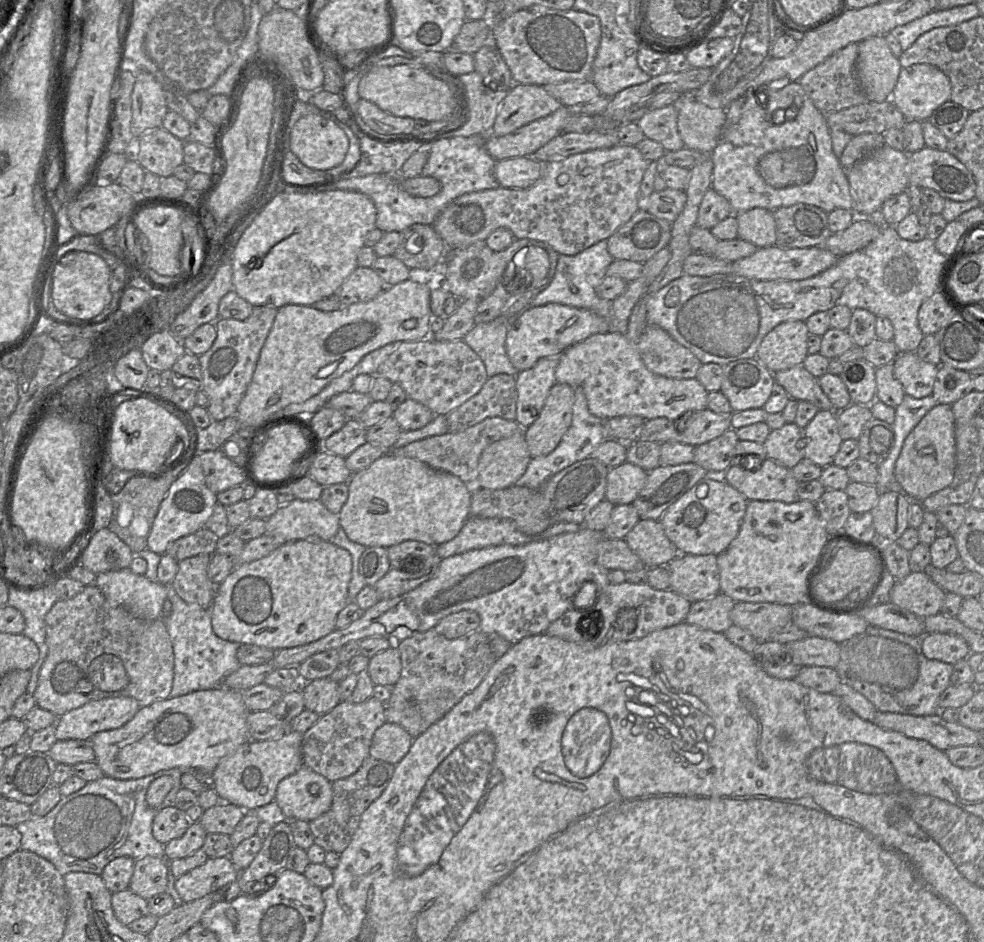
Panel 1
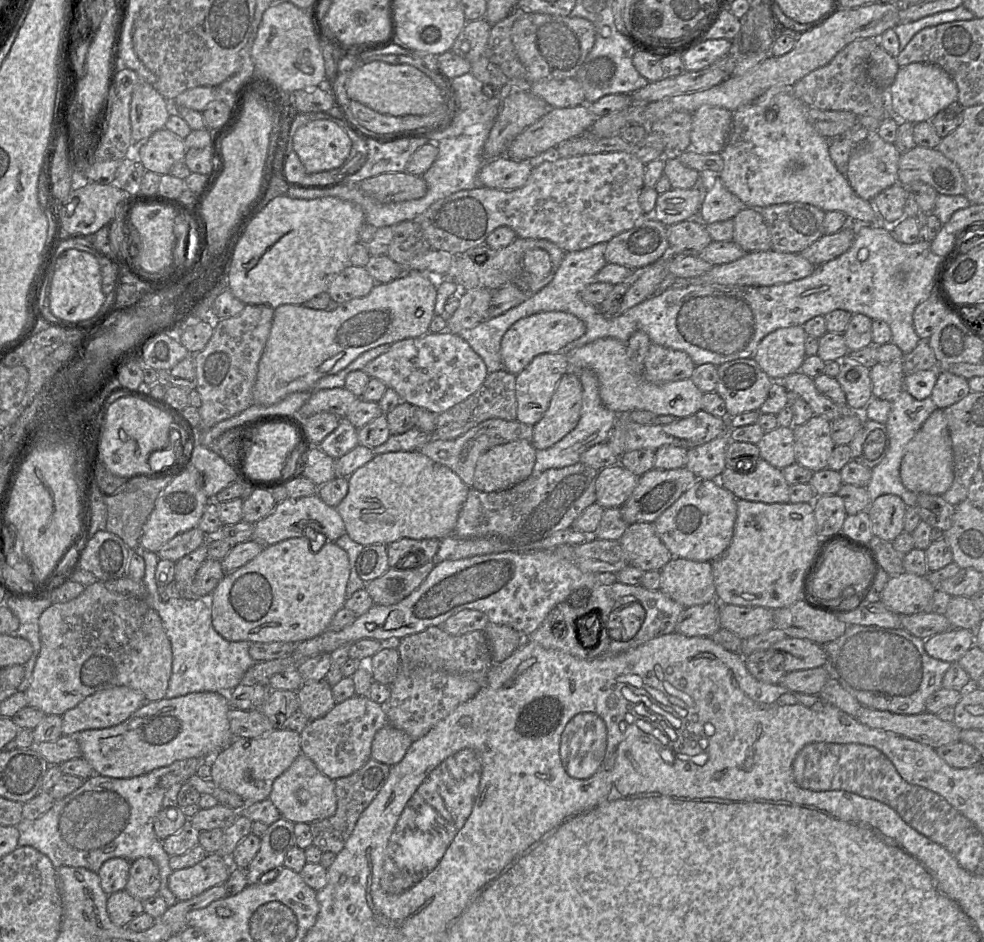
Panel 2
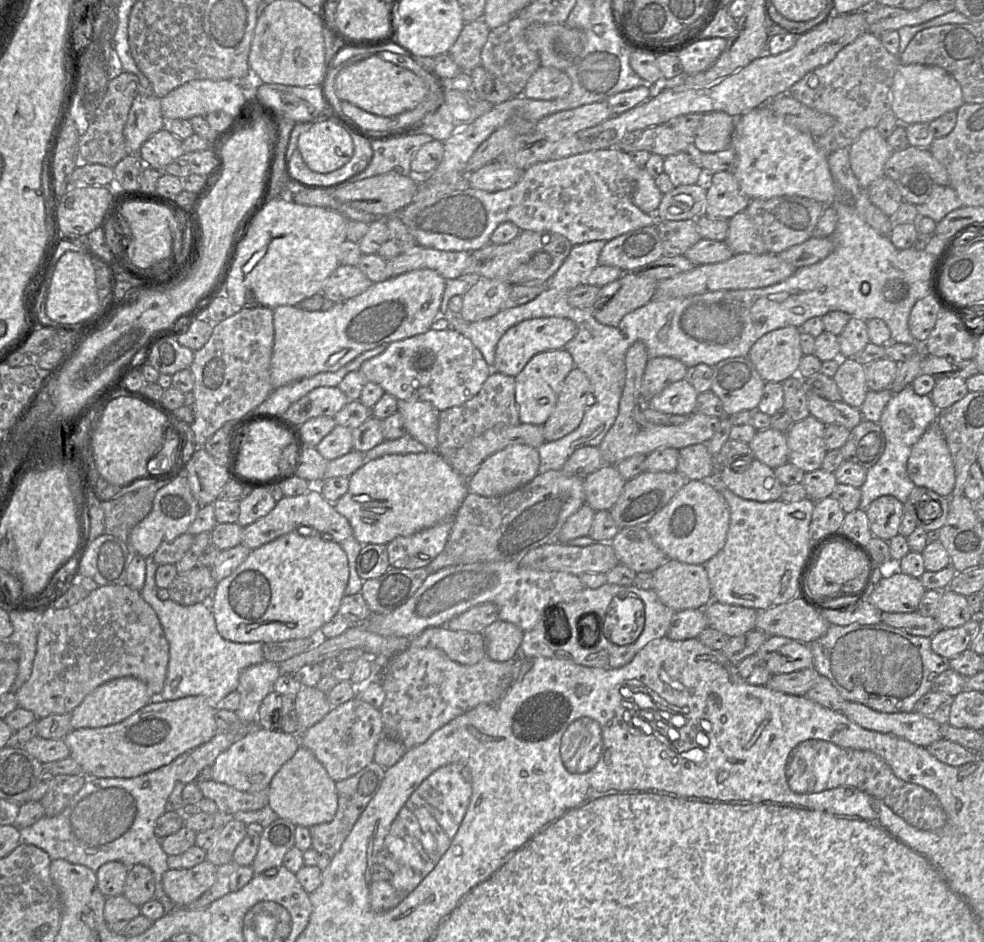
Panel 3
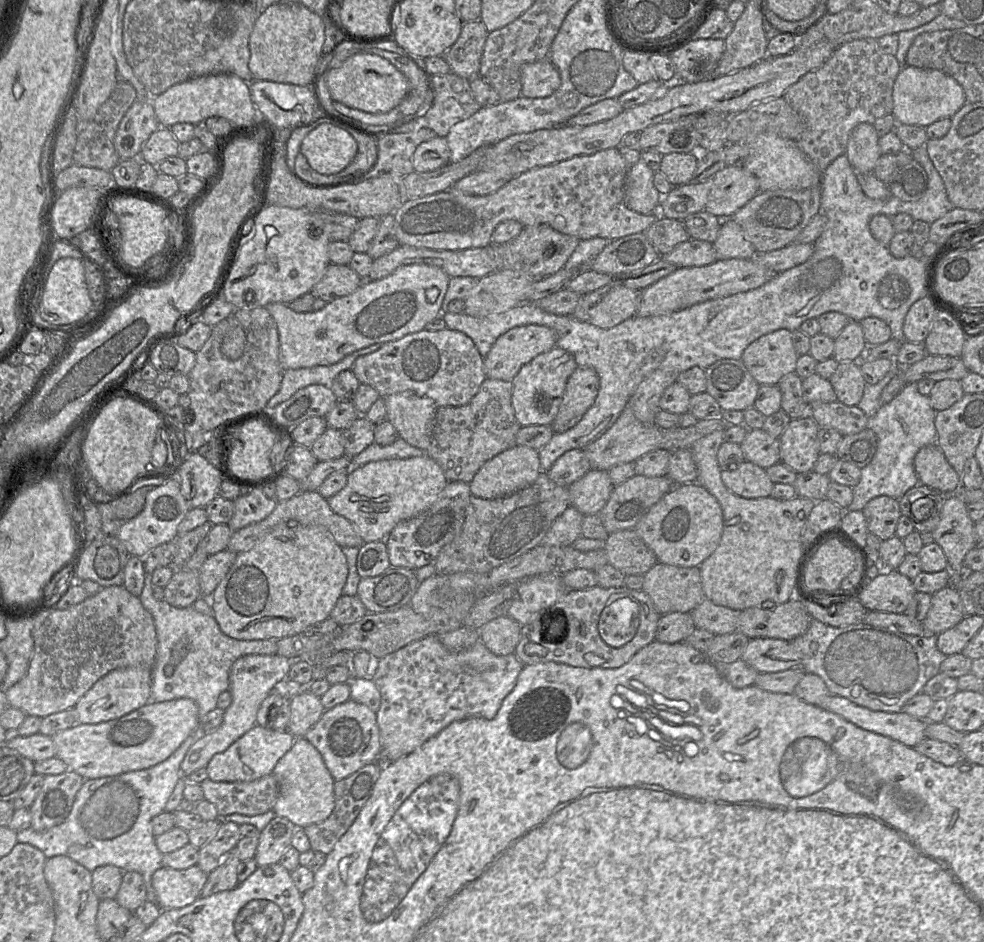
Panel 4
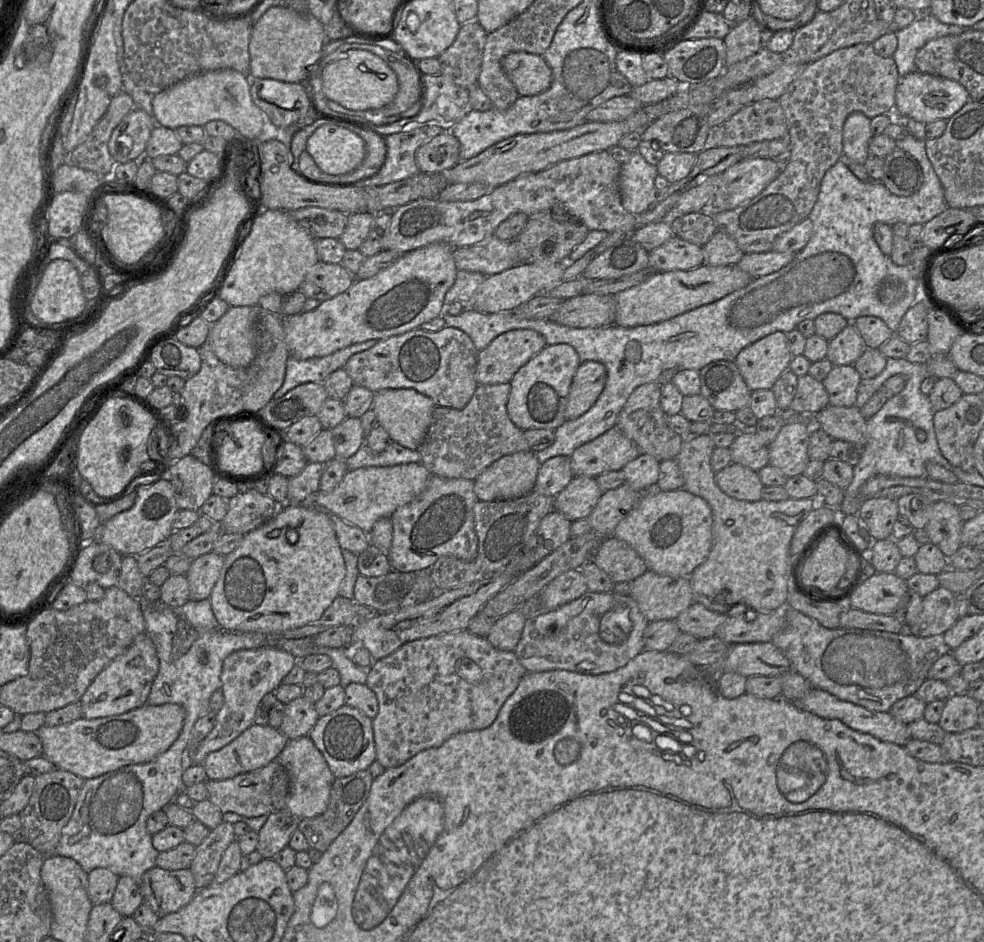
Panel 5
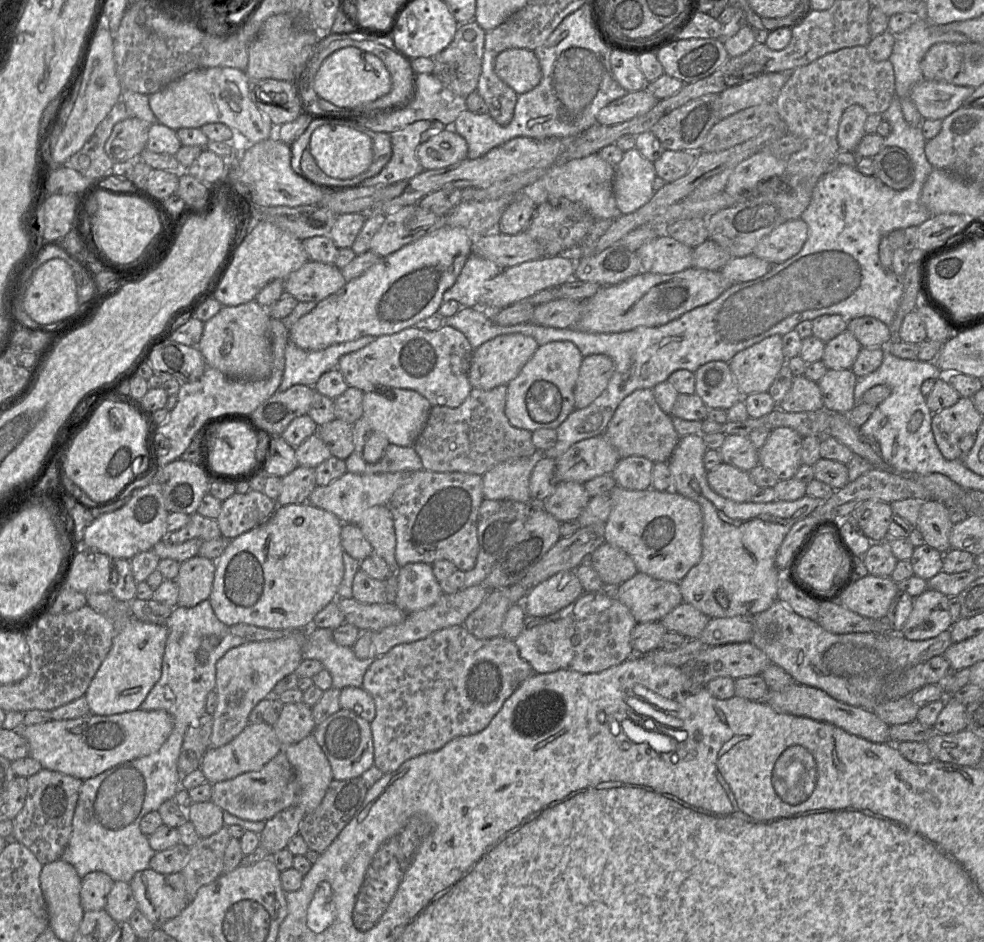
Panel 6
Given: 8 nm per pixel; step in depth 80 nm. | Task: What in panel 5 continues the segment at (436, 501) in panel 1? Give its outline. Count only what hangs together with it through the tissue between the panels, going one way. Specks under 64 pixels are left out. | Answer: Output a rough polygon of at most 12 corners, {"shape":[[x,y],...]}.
{"shape":[[422,463],[348,470],[316,508],[369,534],[424,490]]}

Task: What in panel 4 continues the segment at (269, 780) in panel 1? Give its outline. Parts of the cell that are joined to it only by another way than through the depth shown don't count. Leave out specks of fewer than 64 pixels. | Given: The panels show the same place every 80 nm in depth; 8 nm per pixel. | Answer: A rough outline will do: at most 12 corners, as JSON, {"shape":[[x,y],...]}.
{"shape":[[255,725],[206,766],[215,782],[272,773],[295,736]]}

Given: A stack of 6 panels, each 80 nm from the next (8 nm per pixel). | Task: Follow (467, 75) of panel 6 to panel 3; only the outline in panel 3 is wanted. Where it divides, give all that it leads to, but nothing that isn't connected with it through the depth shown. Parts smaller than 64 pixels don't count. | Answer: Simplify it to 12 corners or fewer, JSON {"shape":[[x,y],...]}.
{"shape":[[483,19],[464,24],[447,52],[462,72],[481,65],[490,29]]}

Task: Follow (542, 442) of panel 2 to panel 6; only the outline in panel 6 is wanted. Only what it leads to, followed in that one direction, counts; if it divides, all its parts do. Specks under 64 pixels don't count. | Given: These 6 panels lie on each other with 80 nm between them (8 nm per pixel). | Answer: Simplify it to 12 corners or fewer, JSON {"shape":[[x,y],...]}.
{"shape":[[606,355],[583,358],[574,407],[589,406],[607,388],[614,363]]}

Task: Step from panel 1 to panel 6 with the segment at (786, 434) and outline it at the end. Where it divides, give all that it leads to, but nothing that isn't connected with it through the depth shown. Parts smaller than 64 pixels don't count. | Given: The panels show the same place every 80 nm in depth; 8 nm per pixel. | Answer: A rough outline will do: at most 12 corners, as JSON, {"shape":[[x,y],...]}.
{"shape":[[726,435],[723,463],[749,472],[759,465],[748,436]]}

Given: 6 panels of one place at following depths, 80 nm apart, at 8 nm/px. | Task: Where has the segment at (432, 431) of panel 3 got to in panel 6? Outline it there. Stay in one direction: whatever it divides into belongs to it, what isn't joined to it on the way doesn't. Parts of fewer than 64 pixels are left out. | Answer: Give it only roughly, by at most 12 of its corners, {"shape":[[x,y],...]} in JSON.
{"shape":[[404,388],[365,392],[362,418],[413,446],[433,407]]}

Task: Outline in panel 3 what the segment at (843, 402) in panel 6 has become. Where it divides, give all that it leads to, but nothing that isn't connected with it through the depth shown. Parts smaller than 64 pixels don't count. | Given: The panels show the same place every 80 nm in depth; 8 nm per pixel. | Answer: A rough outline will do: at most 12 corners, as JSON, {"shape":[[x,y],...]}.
{"shape":[[842,358],[833,376],[842,401],[859,409],[868,392],[864,365]]}

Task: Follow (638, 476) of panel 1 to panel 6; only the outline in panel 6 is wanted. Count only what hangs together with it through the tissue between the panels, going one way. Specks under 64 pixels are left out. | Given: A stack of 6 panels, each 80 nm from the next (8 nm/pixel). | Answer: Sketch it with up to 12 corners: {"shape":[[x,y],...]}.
{"shape":[[557,484],[539,505],[563,523],[590,499],[583,484]]}

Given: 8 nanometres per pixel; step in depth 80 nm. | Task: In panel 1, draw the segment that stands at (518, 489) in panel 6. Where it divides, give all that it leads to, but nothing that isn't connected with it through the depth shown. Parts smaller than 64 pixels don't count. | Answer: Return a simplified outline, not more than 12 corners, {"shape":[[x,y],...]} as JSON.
{"shape":[[524,430],[478,460],[481,489],[514,485],[531,459]]}

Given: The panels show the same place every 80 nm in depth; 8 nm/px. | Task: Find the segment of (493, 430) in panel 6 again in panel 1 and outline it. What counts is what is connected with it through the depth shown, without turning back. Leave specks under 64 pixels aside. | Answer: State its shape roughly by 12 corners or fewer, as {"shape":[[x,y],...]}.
{"shape":[[488,377],[476,395],[445,416],[449,432],[486,418],[514,421],[515,377]]}

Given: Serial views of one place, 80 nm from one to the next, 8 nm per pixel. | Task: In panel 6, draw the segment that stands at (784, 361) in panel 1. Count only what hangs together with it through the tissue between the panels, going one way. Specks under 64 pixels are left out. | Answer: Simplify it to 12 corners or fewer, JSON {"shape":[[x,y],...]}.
{"shape":[[778,334],[728,362],[743,397],[767,392],[787,359]]}

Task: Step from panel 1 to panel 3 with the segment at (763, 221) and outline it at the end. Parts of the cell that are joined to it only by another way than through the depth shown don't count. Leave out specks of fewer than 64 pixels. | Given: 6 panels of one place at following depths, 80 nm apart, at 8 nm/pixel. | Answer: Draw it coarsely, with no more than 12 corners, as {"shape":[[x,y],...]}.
{"shape":[[745,211],[728,220],[724,242],[735,254],[767,253]]}

